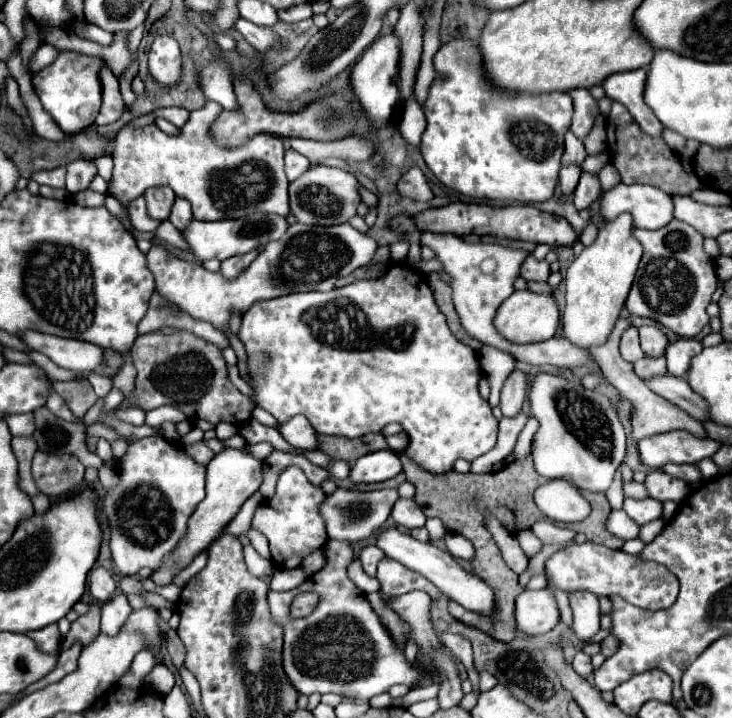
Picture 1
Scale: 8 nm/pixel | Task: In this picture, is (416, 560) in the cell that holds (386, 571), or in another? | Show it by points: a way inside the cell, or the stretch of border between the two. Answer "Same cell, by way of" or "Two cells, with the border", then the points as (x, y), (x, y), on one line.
Two cells, with the border (385, 557), (393, 558), (393, 560), (401, 562), (407, 568), (420, 572), (429, 582), (432, 582), (439, 588), (444, 595)

